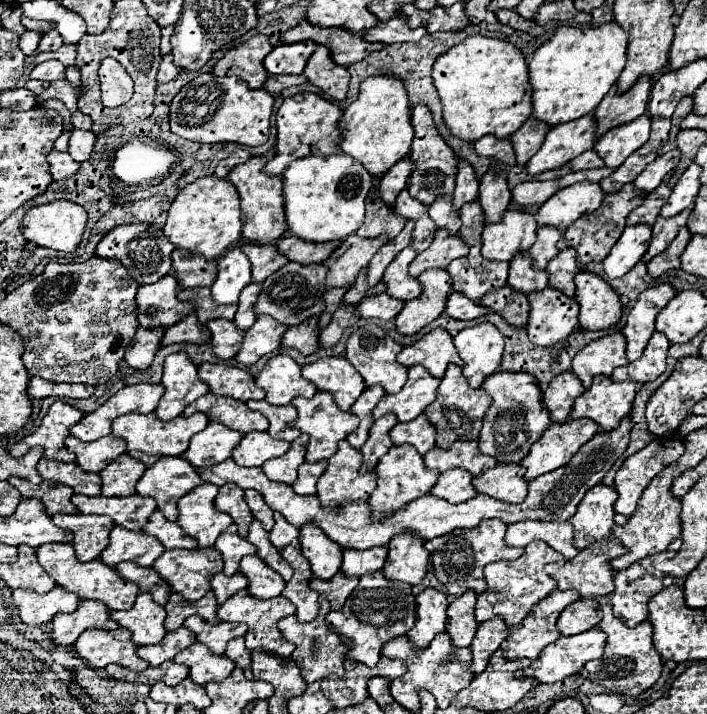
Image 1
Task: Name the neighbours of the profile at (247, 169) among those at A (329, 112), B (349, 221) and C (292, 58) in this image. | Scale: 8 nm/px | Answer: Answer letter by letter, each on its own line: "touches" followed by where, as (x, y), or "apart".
A: touches (267, 163)
B: touches (283, 203)
C: apart

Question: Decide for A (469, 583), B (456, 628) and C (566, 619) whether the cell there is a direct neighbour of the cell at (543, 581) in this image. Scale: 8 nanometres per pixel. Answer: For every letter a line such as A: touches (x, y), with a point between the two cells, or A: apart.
A: touches (496, 561)
B: touches (473, 610)
C: apart

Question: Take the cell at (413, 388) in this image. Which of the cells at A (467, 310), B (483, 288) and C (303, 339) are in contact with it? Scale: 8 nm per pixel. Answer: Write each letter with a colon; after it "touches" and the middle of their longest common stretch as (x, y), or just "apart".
A: apart
B: apart
C: apart

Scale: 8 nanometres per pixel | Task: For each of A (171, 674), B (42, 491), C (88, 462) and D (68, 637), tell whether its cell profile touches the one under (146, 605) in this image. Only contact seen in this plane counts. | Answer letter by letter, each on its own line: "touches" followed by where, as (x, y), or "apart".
A: apart
B: apart
C: apart
D: touches (113, 620)

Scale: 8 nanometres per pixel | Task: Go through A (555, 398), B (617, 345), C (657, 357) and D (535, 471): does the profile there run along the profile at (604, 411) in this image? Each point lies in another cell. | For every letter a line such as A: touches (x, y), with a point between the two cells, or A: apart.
A: touches (574, 402)
B: touches (597, 375)
C: touches (624, 380)
D: touches (589, 418)

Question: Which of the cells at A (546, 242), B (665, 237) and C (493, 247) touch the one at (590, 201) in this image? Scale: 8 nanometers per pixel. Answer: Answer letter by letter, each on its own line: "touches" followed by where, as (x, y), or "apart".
A: touches (552, 227)
B: apart
C: touches (535, 220)

